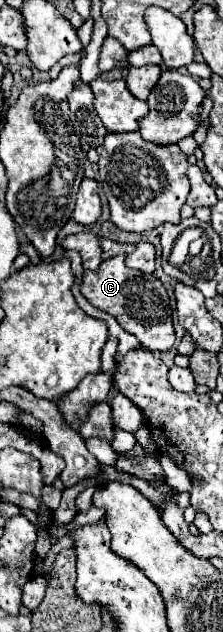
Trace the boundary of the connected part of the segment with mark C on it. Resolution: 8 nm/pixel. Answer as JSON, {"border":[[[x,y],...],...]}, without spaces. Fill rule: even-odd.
{"border":[[[118,255],[104,259],[96,271],[84,271],[84,281],[80,285],[80,291],[94,307],[114,315],[116,321],[142,343],[144,349],[150,351],[172,349],[176,333],[172,325],[170,295],[156,275],[130,269],[126,265],[126,257]]]}

